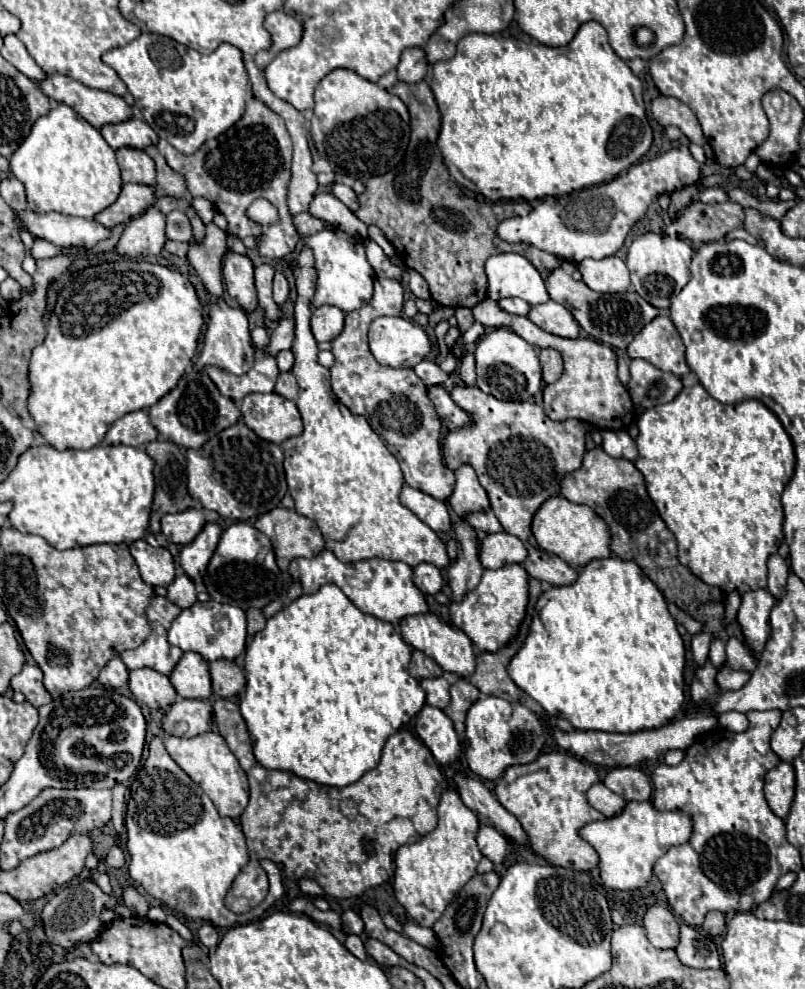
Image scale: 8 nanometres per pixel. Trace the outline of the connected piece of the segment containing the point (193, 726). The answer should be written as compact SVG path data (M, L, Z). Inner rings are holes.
M177 700L163 716L163 730L171 736L191 738L209 732L213 724L213 708L207 700Z

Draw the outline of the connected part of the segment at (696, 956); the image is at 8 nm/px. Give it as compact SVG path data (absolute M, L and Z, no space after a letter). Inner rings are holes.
M681 924L681 938L675 952L679 960L691 968L719 968L721 966L719 952L713 940L687 924Z

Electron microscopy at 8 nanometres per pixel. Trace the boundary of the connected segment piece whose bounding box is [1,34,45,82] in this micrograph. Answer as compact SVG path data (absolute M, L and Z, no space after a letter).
M15 34L5 36L5 46L1 48L1 56L7 62L11 62L19 72L23 72L27 78L31 78L35 82L45 78L45 72L35 64L35 60L29 56L27 48L23 46L23 42Z

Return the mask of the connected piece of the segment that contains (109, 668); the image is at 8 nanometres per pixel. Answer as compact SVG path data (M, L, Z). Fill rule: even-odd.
M115 656L111 662L107 662L107 666L99 672L97 676L97 682L105 688L119 688L127 682L127 676L129 676L129 670L127 666L121 662L119 656Z

